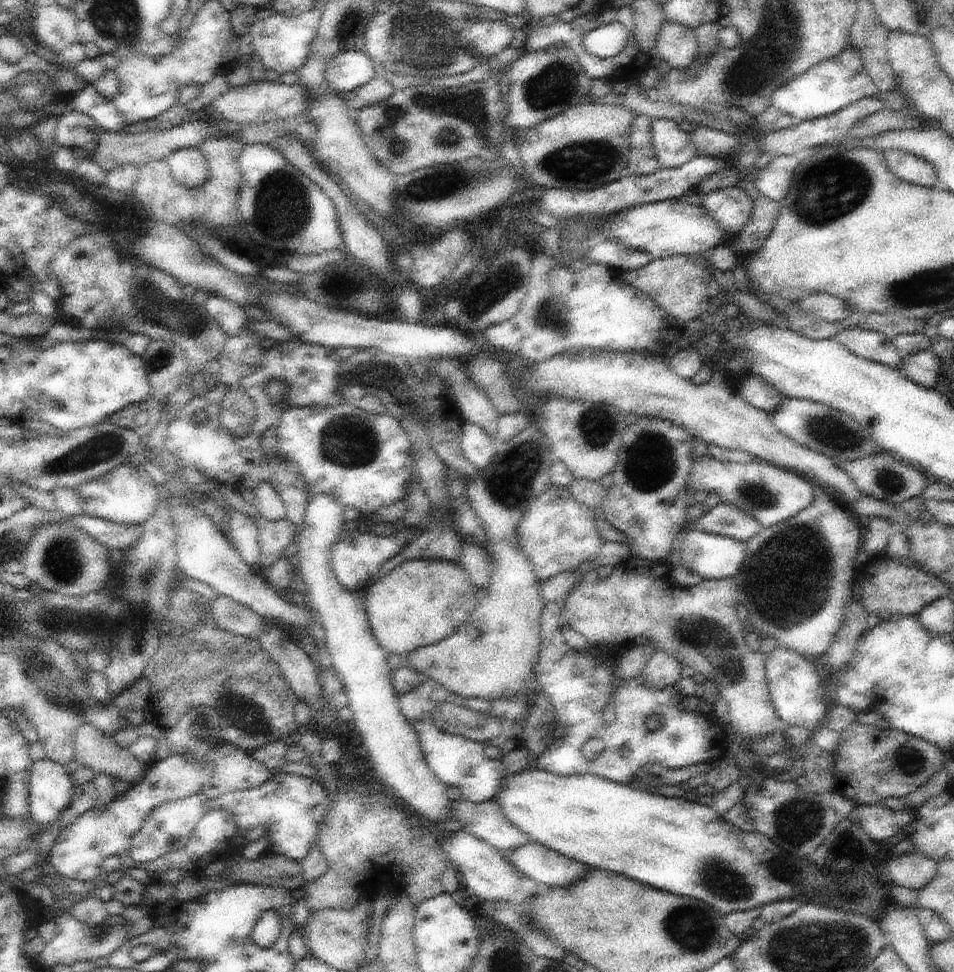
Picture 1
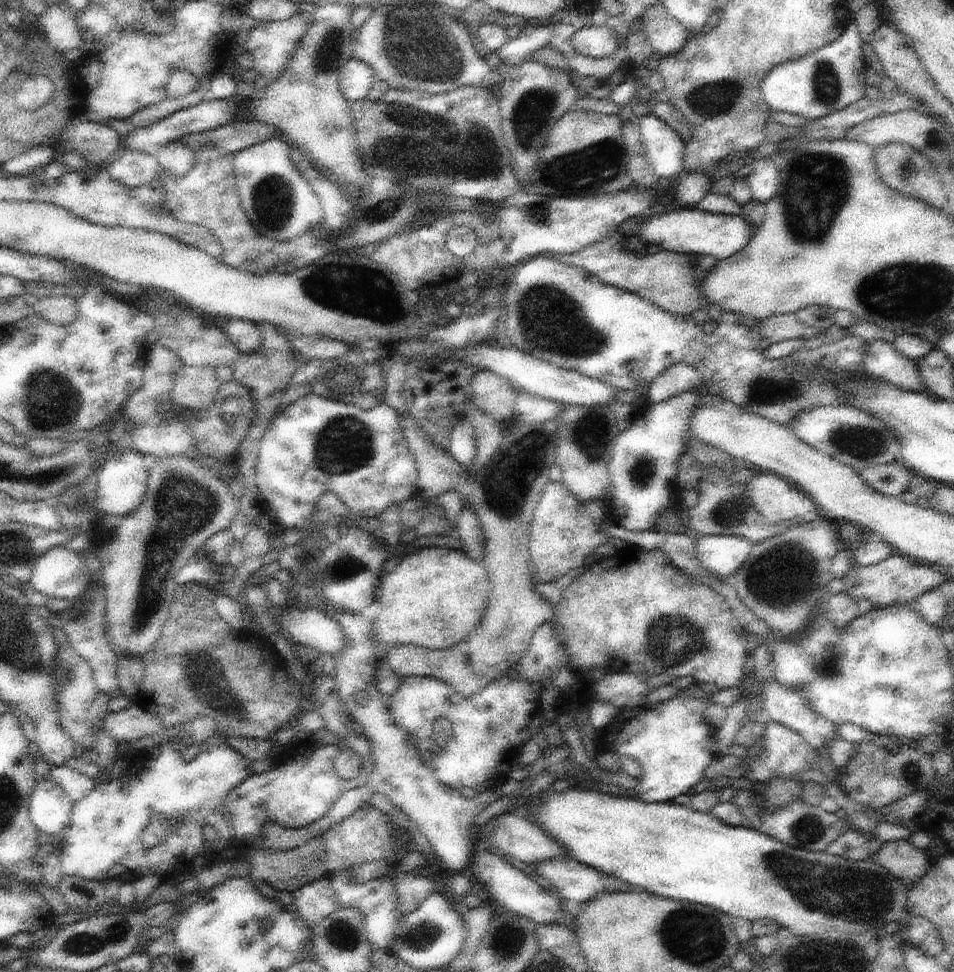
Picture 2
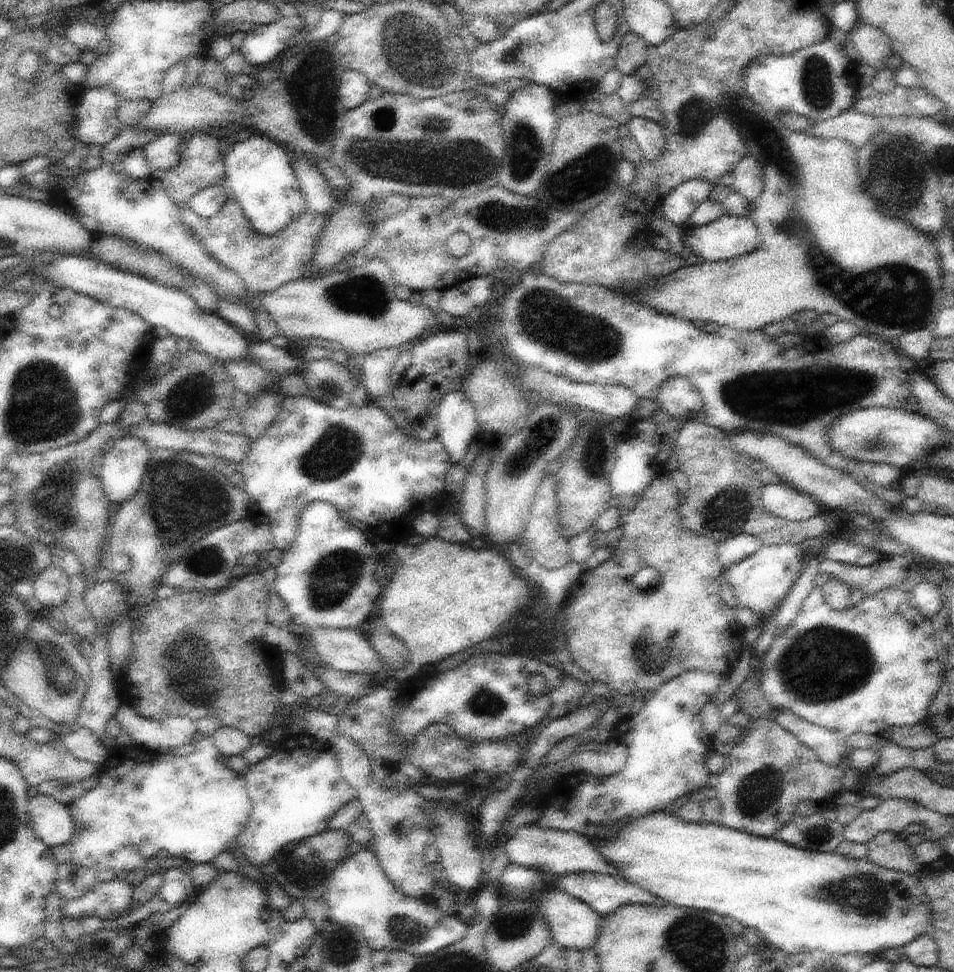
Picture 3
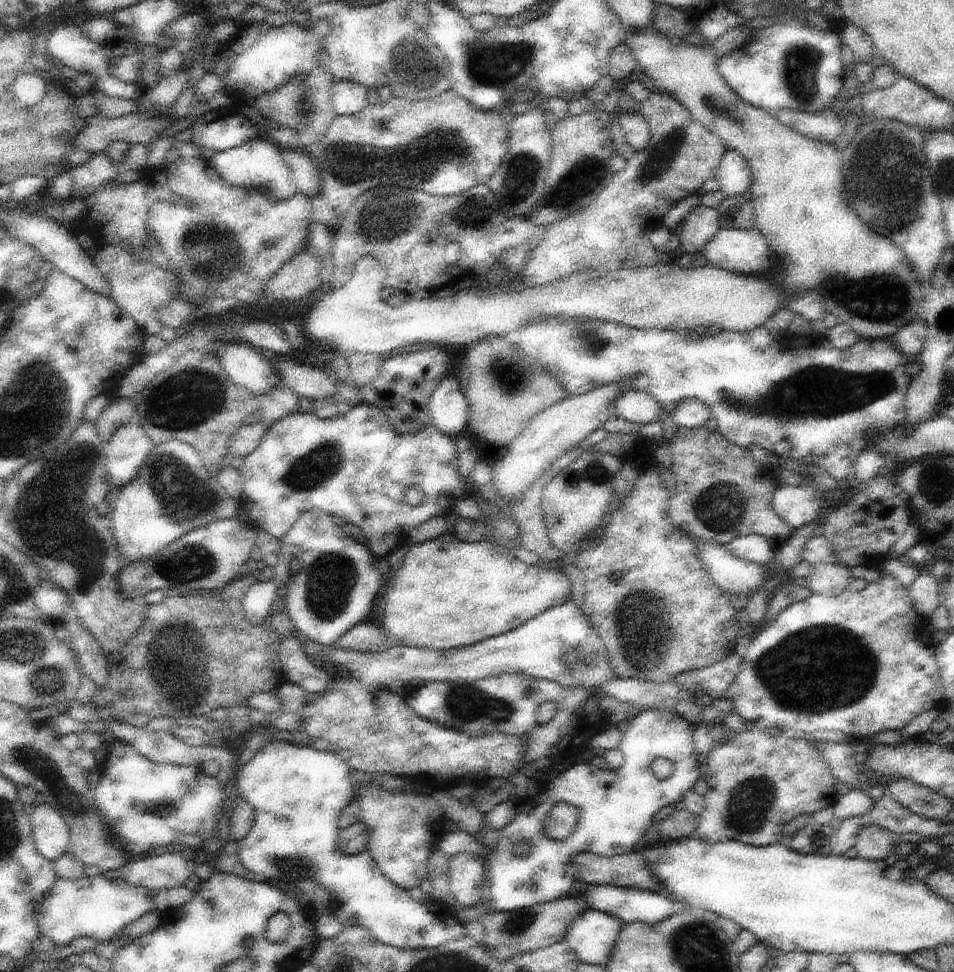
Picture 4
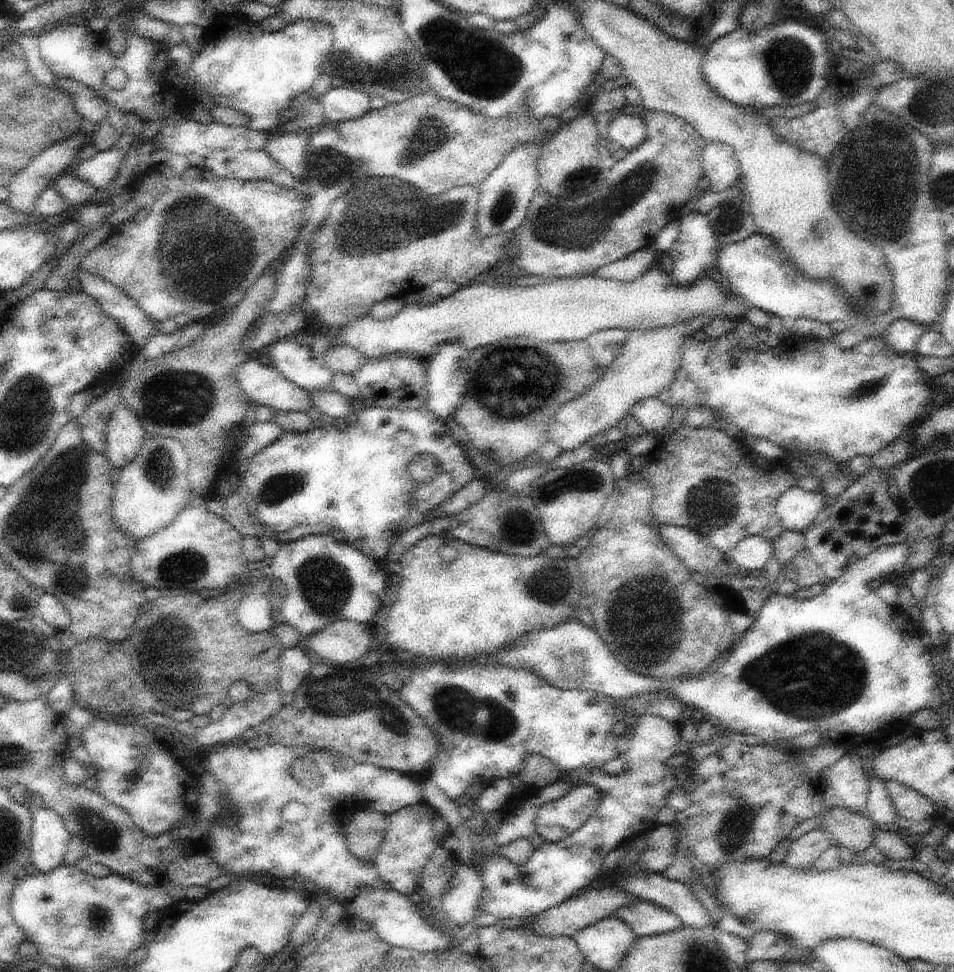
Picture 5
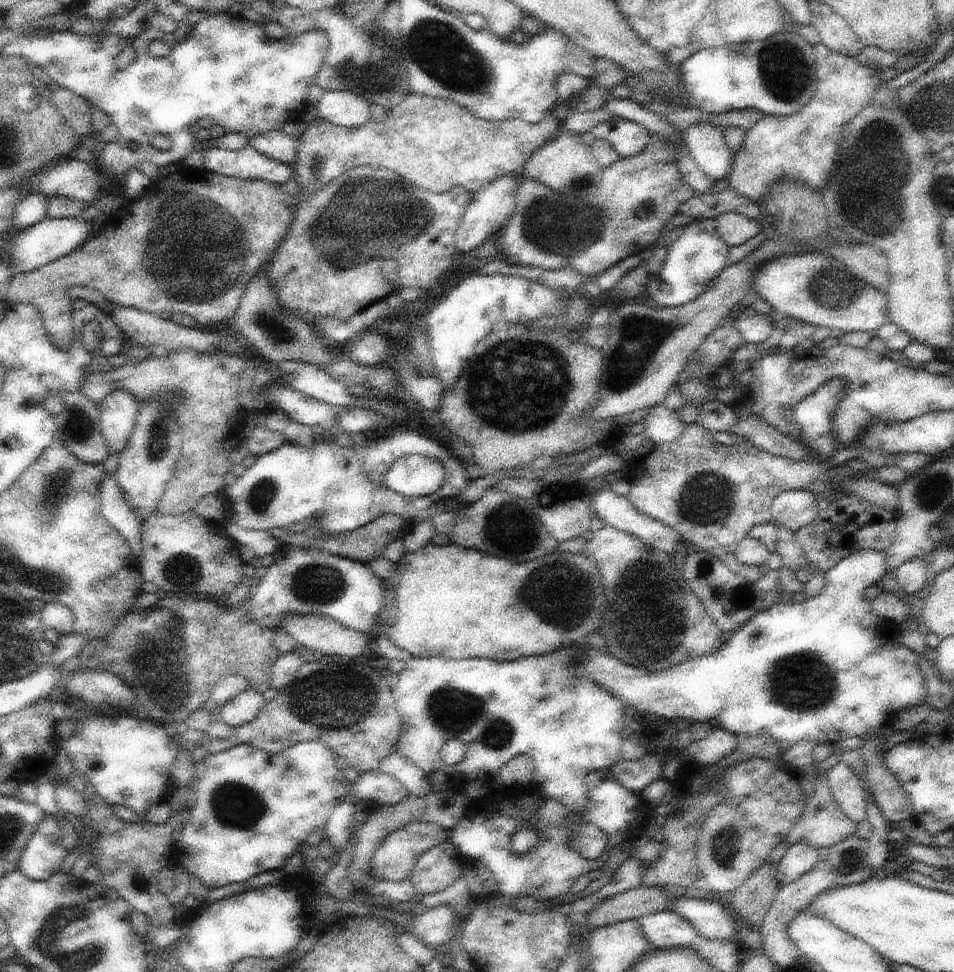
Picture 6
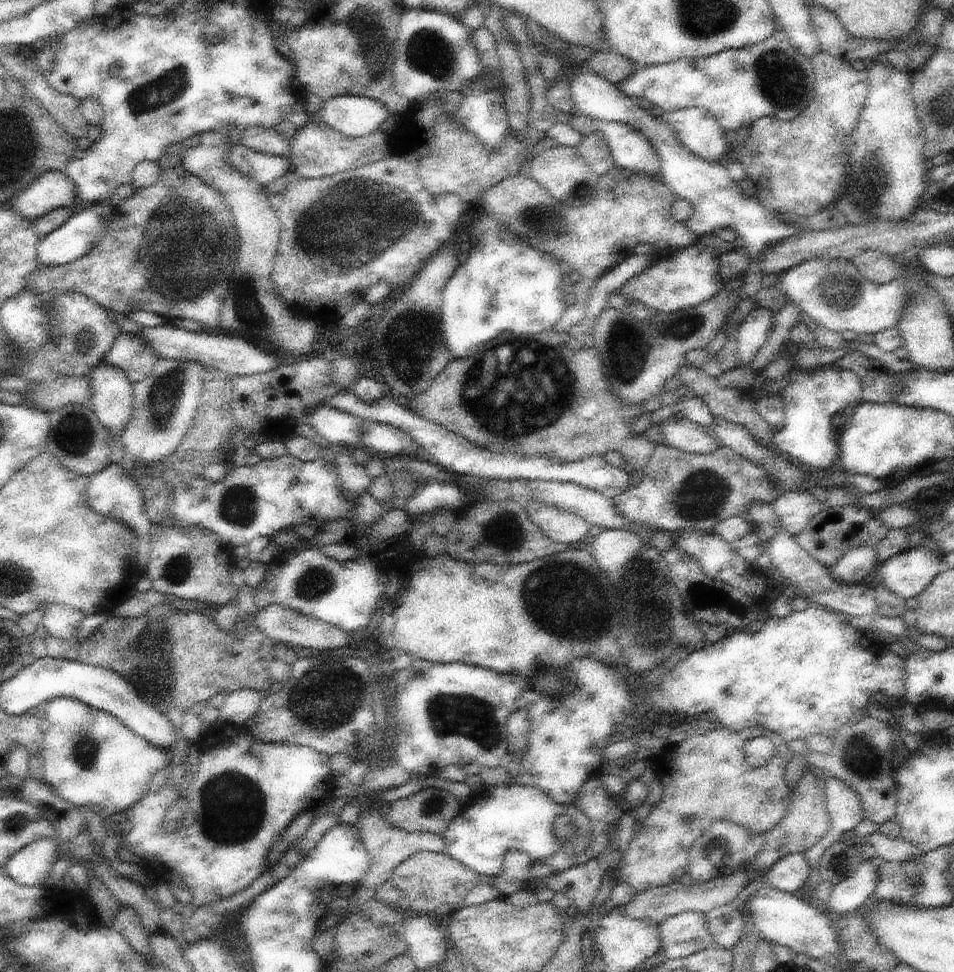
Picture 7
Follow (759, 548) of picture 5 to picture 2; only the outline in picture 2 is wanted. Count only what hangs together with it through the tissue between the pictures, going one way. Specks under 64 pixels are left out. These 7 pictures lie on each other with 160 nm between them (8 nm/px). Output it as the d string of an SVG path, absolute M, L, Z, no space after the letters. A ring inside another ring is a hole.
M733 535L702 536L695 546L702 567L723 579L732 579L754 550L746 538Z

